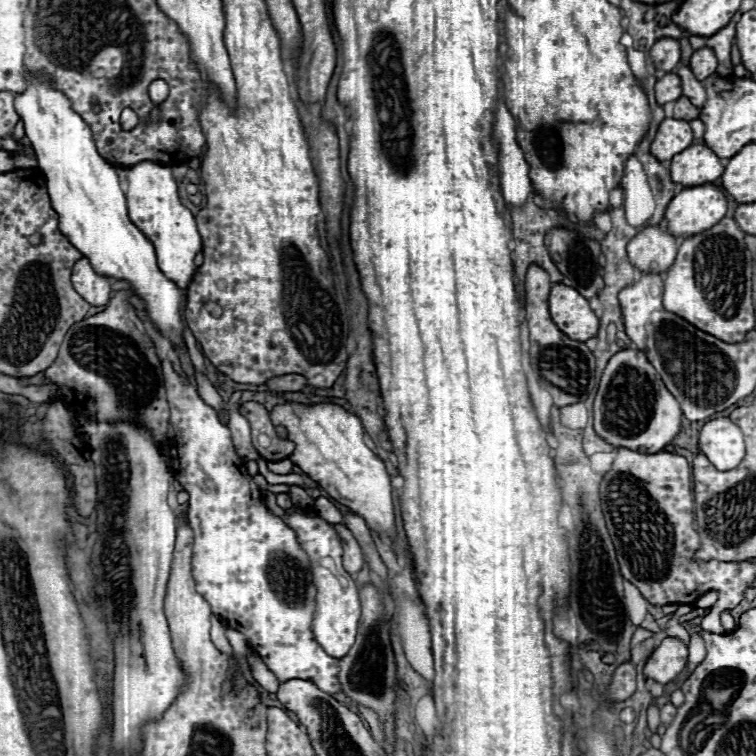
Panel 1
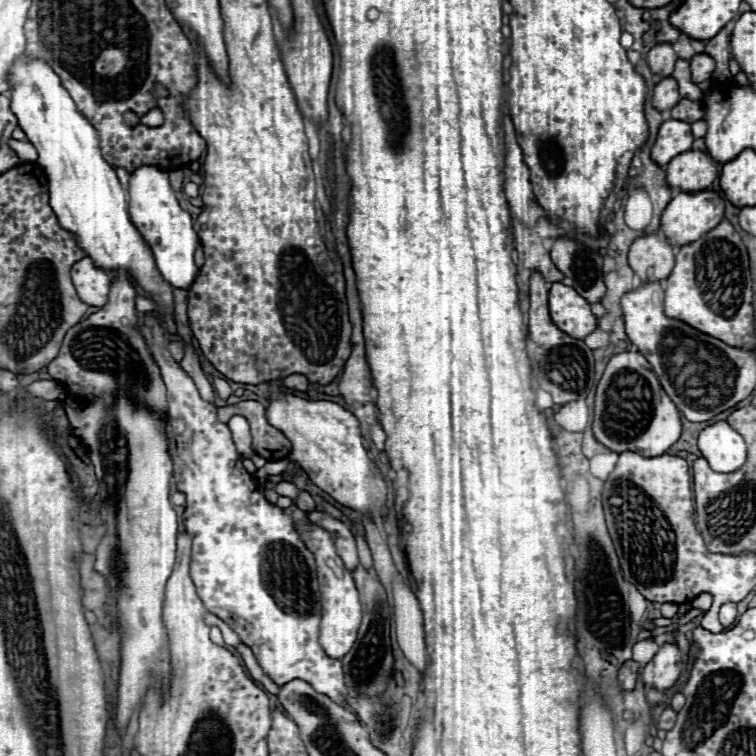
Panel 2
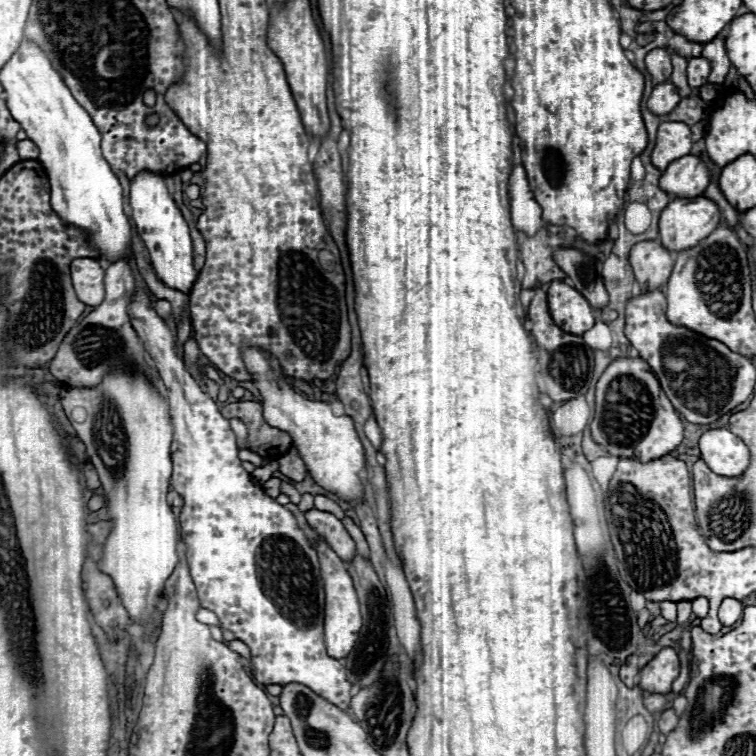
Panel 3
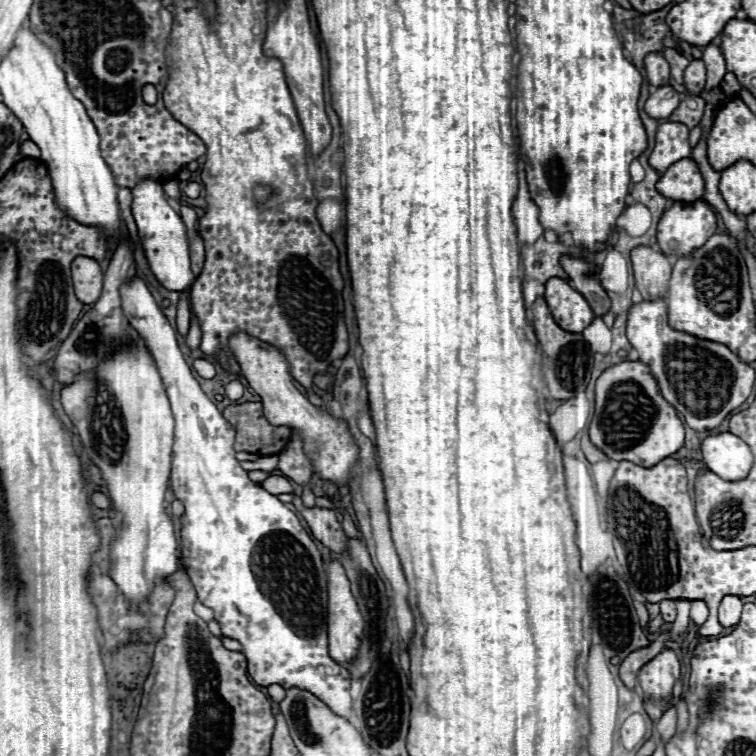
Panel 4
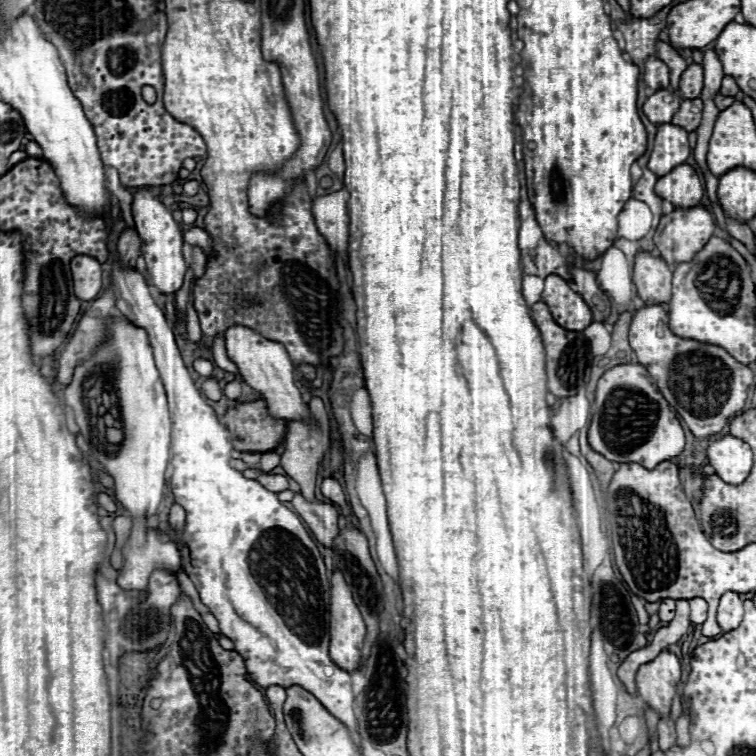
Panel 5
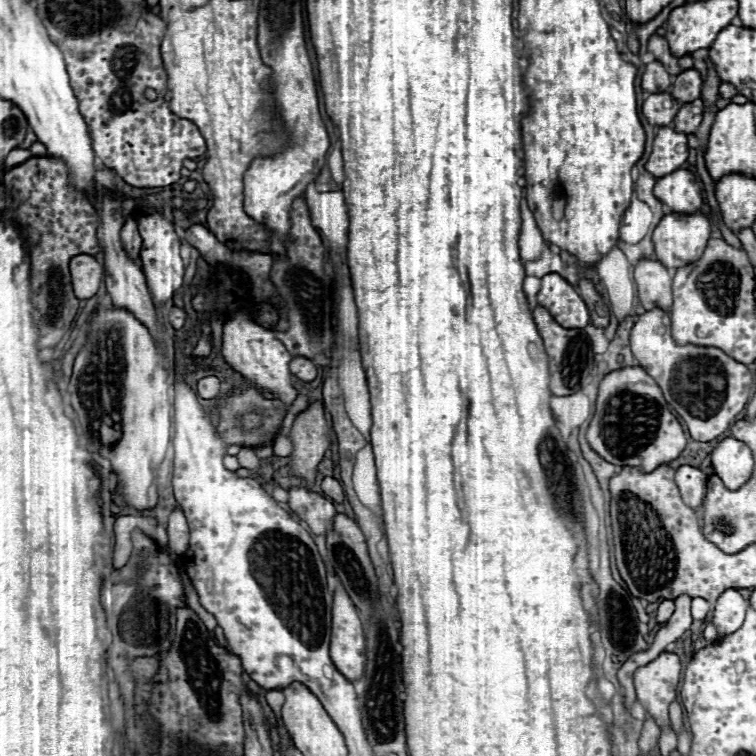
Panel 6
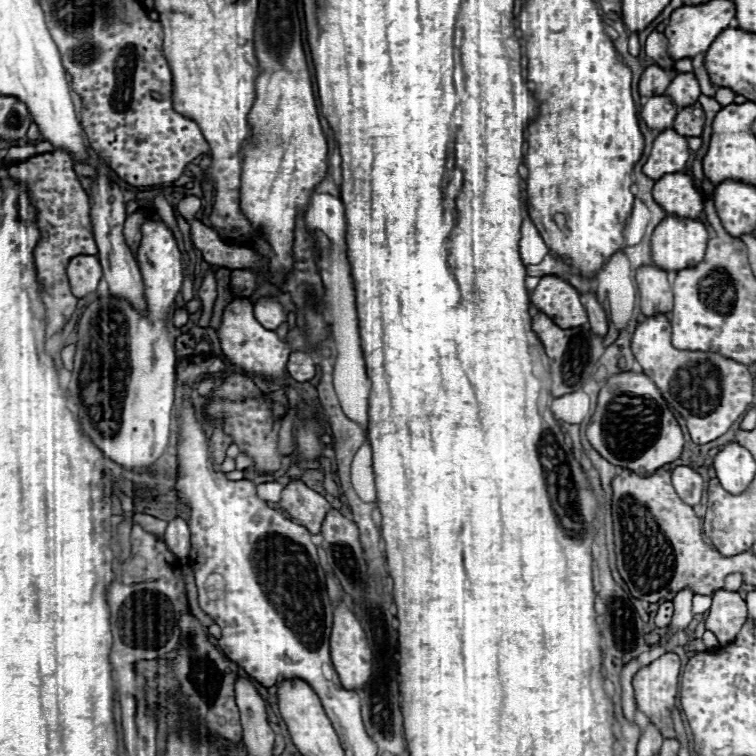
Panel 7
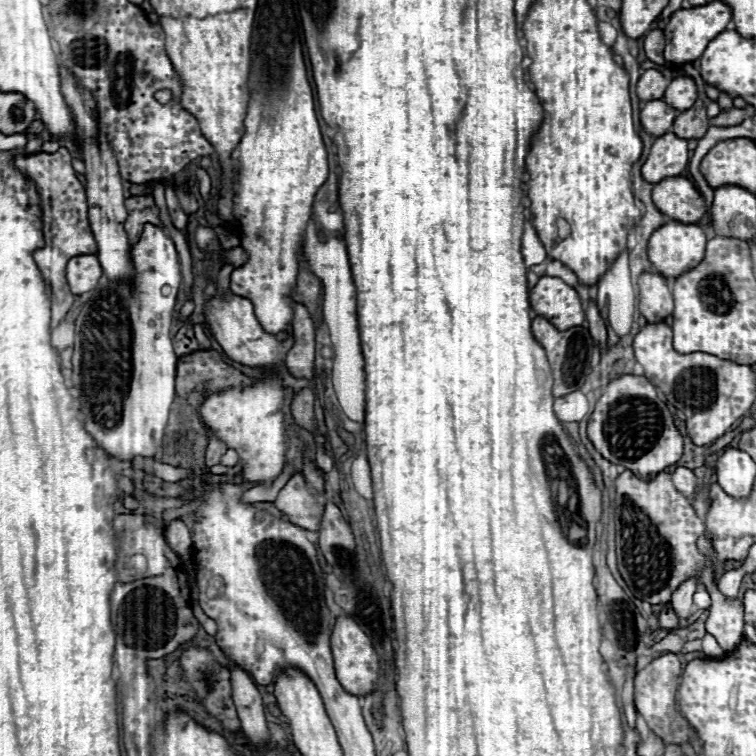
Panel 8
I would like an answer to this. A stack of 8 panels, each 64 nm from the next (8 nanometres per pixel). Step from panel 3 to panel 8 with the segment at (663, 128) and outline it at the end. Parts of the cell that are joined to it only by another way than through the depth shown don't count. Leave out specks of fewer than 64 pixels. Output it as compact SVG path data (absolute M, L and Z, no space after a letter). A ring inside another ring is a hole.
M666 132L654 140L652 150L642 166L642 176L652 184L668 176L680 176L688 166L688 158L686 140L678 138L674 132Z

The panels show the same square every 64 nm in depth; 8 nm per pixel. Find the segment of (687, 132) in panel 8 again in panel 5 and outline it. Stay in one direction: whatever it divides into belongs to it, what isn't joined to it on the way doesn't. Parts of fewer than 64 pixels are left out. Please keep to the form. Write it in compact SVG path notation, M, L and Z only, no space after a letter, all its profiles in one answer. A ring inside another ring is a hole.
M694 98L694 100L684 100L678 108L678 112L672 118L672 124L686 128L688 132L696 130L700 126L700 118L702 118L702 100Z

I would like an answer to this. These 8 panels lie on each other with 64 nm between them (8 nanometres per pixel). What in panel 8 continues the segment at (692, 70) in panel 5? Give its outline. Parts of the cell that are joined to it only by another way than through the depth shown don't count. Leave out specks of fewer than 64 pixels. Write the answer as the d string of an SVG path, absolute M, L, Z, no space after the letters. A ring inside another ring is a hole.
M690 76L674 78L664 94L664 102L670 104L672 108L676 108L678 112L692 108L696 98L698 98L698 90L696 90L696 84Z

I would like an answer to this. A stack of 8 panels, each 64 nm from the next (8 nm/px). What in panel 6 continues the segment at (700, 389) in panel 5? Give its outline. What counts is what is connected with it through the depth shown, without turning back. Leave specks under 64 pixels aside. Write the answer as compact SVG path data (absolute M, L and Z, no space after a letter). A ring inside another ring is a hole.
M652 308L638 316L630 332L630 346L640 366L658 382L666 402L682 416L690 436L698 442L710 442L726 432L750 400L750 386L754 382L752 372L728 354L720 352L720 348L702 348L694 344L678 346L670 336L668 312L660 308Z

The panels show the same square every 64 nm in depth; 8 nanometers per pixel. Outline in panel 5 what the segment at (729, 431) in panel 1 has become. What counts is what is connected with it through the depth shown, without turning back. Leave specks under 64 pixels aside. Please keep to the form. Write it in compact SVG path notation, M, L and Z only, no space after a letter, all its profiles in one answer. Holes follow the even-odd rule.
M734 436L708 442L706 448L708 464L728 484L742 484L752 468L752 450L746 442Z

